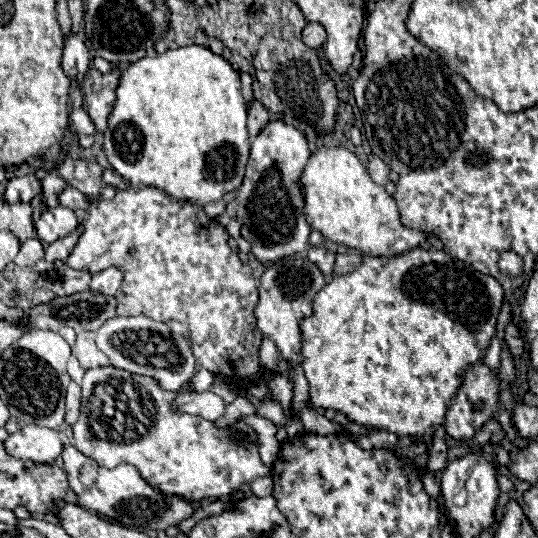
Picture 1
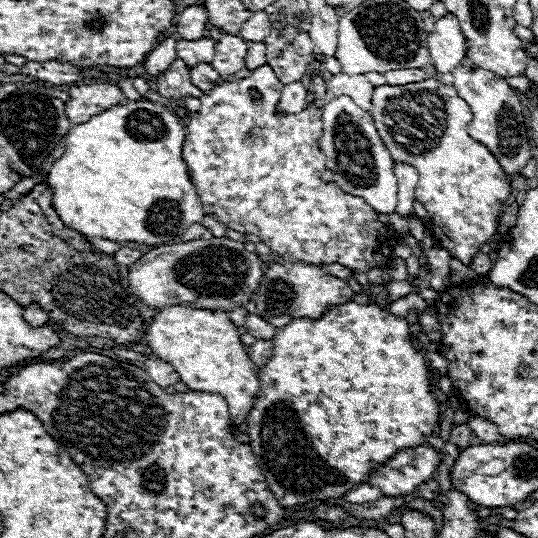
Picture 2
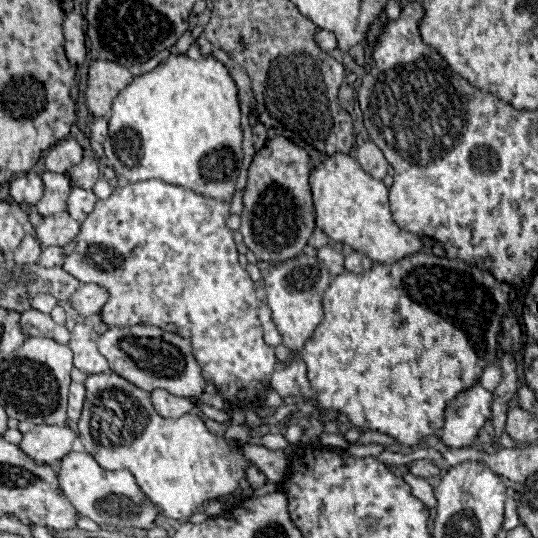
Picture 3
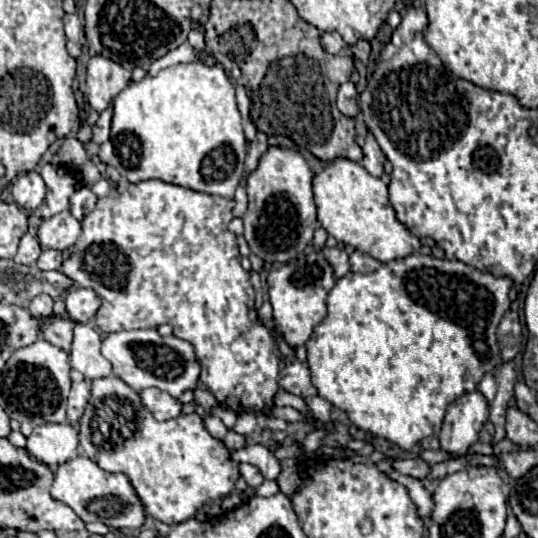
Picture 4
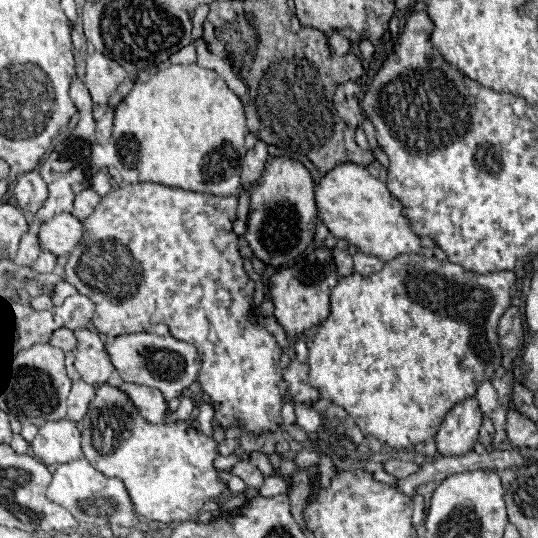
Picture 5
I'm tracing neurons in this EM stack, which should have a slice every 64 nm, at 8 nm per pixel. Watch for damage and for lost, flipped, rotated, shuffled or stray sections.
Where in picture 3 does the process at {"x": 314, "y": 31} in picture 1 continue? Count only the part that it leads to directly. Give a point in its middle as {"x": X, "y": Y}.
{"x": 327, "y": 42}

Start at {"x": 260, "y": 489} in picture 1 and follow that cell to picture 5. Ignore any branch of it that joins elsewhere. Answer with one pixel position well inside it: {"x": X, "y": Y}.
{"x": 251, "y": 474}

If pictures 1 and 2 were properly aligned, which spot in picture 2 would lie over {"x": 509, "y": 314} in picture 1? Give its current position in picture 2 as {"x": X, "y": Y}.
{"x": 309, "y": 510}

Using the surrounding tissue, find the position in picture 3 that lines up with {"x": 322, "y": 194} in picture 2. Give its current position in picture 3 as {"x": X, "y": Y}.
{"x": 193, "y": 322}

